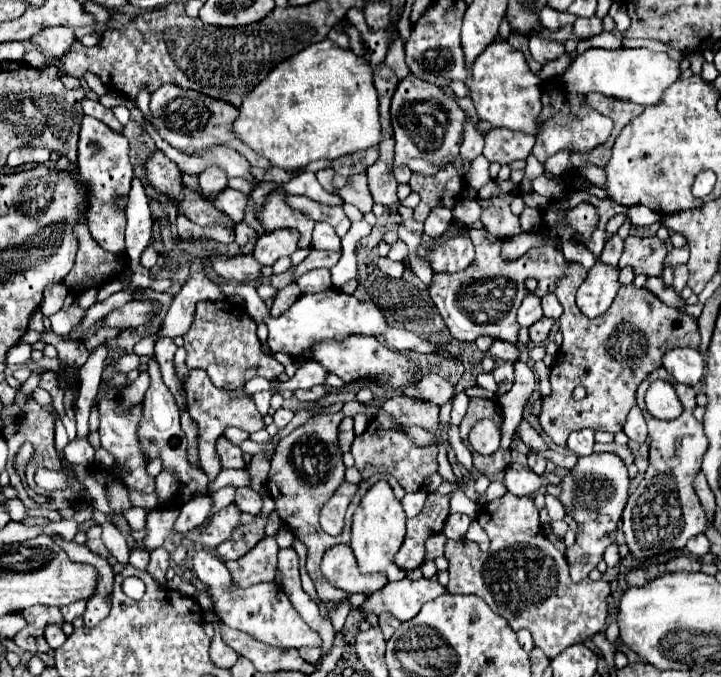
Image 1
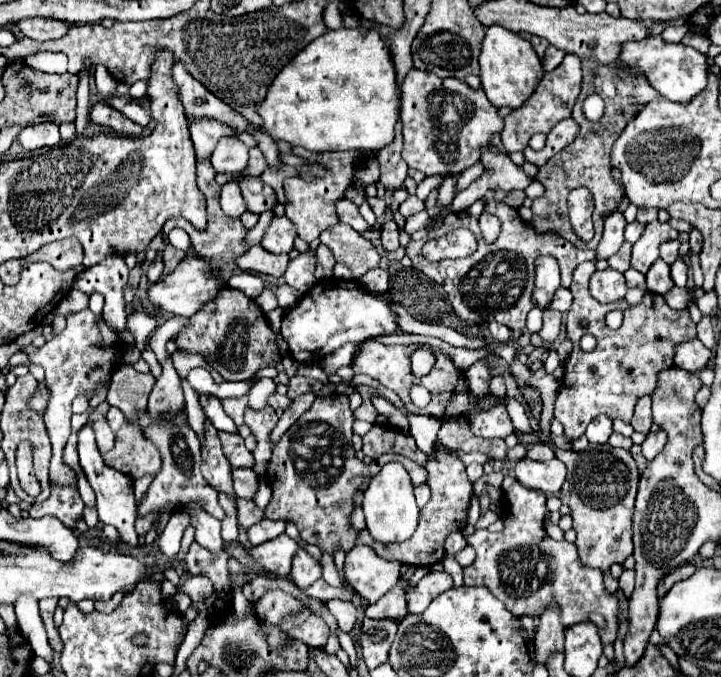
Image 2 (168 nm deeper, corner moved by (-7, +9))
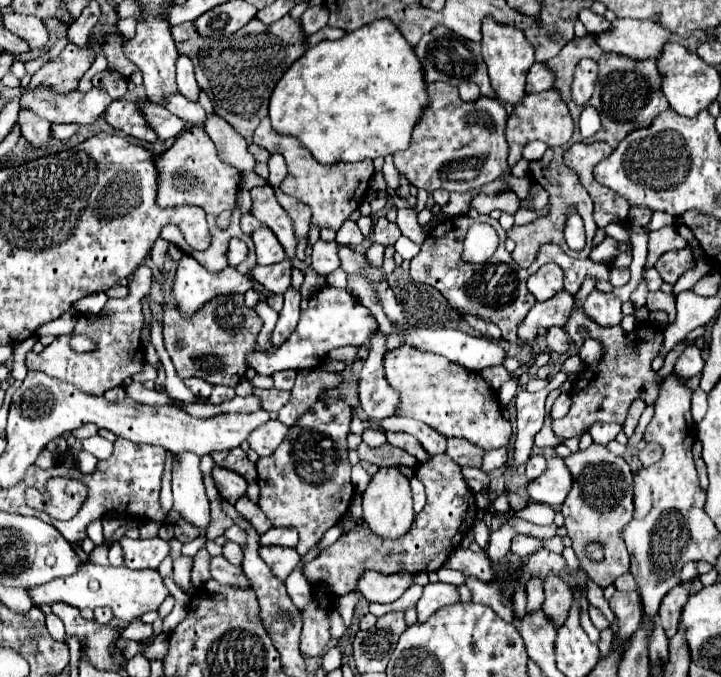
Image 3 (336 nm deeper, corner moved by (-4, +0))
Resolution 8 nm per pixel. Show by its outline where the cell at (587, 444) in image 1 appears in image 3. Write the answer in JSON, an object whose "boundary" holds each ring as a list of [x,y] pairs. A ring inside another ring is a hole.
{"boundary":[[[594,422],[590,426],[590,434],[592,434],[592,440],[598,442],[598,444],[608,444],[610,440],[616,438],[616,434],[622,430],[622,424],[616,424],[616,422]]]}

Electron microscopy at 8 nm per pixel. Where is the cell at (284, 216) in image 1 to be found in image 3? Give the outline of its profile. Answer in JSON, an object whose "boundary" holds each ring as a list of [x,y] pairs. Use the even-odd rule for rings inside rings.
{"boundary":[[[264,118],[260,122],[260,126],[256,128],[254,144],[266,148],[268,152],[278,152],[286,158],[288,176],[280,184],[280,190],[284,194],[294,196],[294,198],[302,200],[304,204],[308,204],[312,208],[312,224],[318,224],[320,228],[338,230],[344,224],[344,220],[348,220],[348,216],[364,202],[364,198],[368,194],[370,178],[374,174],[372,160],[362,160],[362,162],[352,162],[352,164],[336,162],[332,166],[324,166],[324,164],[316,162],[316,158],[312,158],[310,150],[300,146],[300,142],[296,142],[296,138],[292,138],[288,134],[276,134],[276,130],[272,130],[272,126],[270,126],[270,118]]]}

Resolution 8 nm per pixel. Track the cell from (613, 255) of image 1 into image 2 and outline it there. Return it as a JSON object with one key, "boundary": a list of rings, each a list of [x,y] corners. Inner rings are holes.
{"boundary":[[[625,241],[625,243],[621,245],[621,249],[619,249],[615,255],[611,255],[611,257],[607,259],[607,263],[609,263],[611,269],[623,273],[623,271],[629,269],[629,257],[631,257],[631,243]]]}

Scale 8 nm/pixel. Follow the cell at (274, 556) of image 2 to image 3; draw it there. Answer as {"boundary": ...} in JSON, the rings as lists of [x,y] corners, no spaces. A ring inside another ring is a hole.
{"boundary":[[[260,546],[260,556],[266,560],[266,564],[280,580],[286,580],[286,576],[300,562],[298,552],[294,548],[284,548],[284,546]]]}

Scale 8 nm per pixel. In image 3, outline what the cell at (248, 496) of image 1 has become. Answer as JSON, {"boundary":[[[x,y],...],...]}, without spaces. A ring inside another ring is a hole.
{"boundary":[[[214,466],[212,478],[214,478],[214,484],[216,484],[220,496],[230,504],[236,504],[236,500],[246,494],[248,484],[244,482],[244,478],[240,478],[240,474],[236,474],[232,470],[224,470],[222,466]]]}

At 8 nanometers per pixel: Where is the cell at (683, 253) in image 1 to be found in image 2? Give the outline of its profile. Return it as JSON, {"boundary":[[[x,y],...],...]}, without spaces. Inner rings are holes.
{"boundary":[[[675,239],[675,241],[667,241],[667,243],[663,243],[659,249],[661,249],[661,259],[665,261],[665,263],[673,263],[675,259],[677,259],[677,253],[679,253],[679,241]]]}

